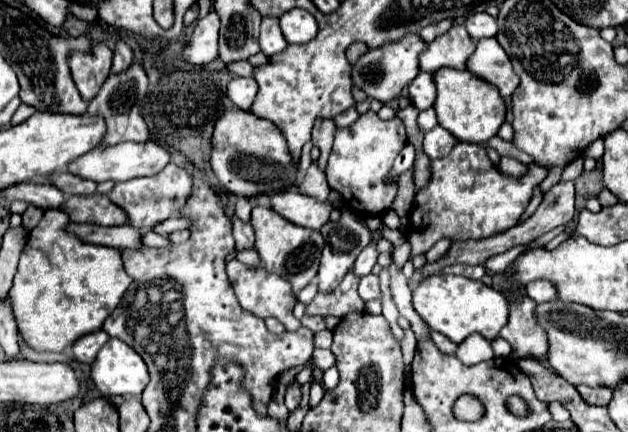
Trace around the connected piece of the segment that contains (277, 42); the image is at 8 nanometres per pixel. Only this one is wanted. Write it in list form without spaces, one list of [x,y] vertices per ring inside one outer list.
[[[265,18],[261,22],[261,34],[259,34],[259,46],[265,56],[273,56],[287,48],[287,40],[283,38],[283,32],[279,30],[277,18]]]

